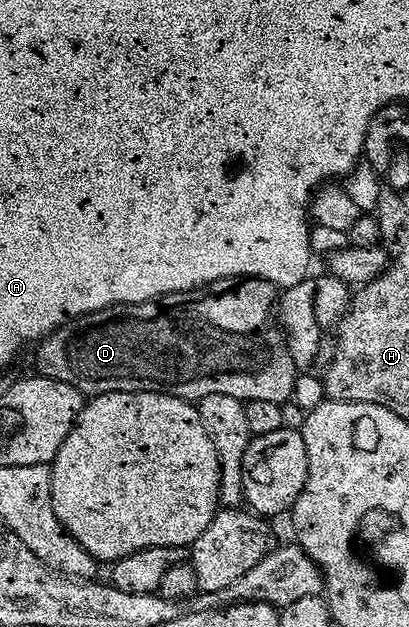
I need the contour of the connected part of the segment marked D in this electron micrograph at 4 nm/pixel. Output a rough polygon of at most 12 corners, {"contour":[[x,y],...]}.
{"contour":[[215,280],[60,325],[41,376],[85,397],[291,401],[273,285]]}

